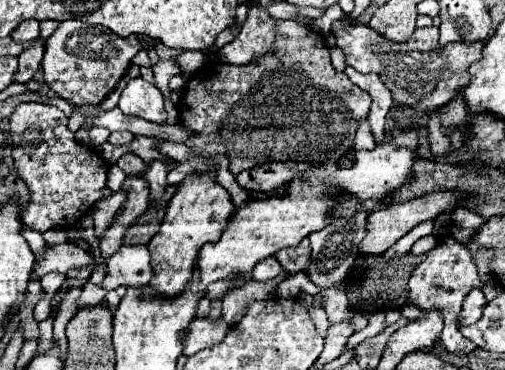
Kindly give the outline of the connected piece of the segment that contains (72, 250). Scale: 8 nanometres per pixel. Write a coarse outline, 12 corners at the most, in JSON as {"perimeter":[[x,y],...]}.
{"perimeter":[[72,243],[46,249],[36,279],[88,267],[92,255]]}

